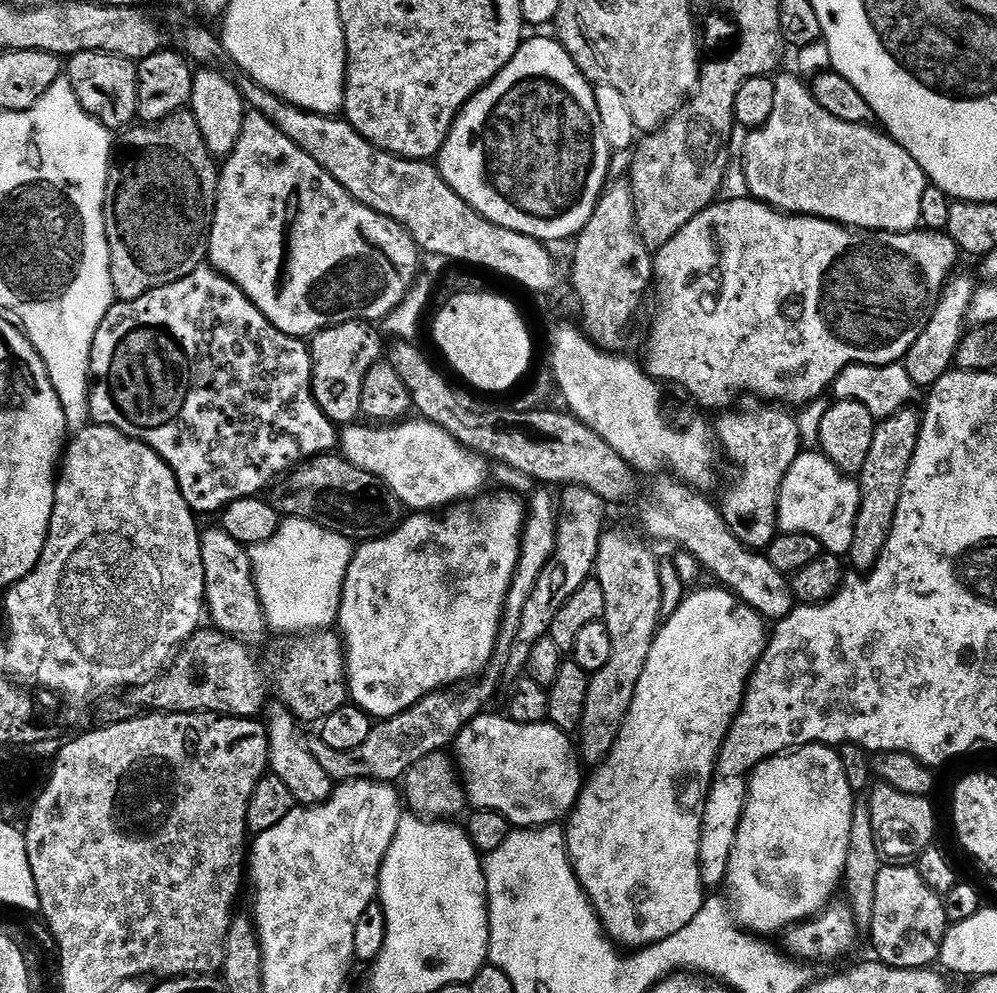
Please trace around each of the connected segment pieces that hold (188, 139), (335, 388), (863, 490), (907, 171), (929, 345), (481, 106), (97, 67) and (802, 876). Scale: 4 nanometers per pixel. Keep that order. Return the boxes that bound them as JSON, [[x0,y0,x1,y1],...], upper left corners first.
[[104,110,220,302],[311,320,386,426],[847,407,921,574],[744,75,930,232],[902,274,976,390],[438,36,610,242],[66,52,138,130],[726,744,857,938]]

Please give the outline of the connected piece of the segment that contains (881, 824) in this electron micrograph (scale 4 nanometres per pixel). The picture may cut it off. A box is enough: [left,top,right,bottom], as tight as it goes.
[866,782,936,865]

